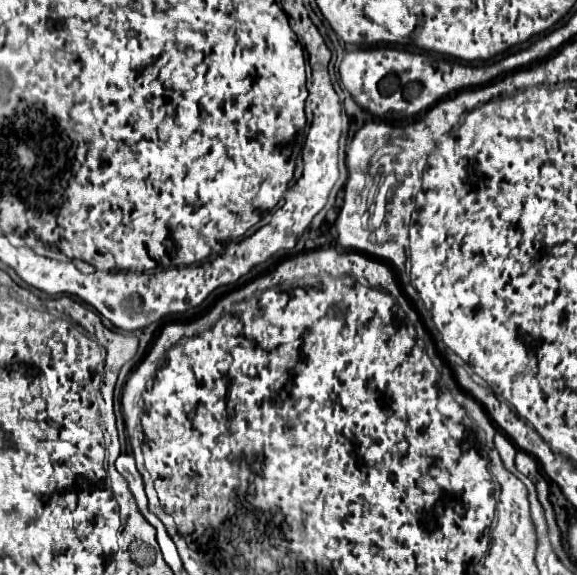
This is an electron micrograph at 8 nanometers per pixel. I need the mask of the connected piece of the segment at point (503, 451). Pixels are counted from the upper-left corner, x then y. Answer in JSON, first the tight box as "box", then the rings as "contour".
{"box":[494,433,518,473],"contour":[[[496,433],[496,437],[494,437],[494,443],[496,443],[496,449],[498,449],[498,453],[500,453],[500,457],[502,457],[502,461],[506,463],[506,469],[510,471],[510,473],[516,473],[518,469],[516,469],[516,463],[514,463],[514,457],[516,457],[516,453],[518,453],[518,449],[514,447],[514,443],[504,435],[504,433]]]}

